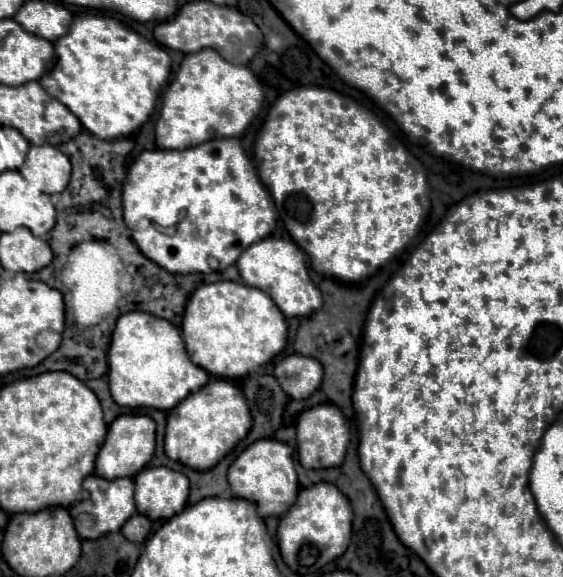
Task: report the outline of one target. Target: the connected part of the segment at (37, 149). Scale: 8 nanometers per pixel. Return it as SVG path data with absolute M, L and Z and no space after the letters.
M32 145L20 169L26 181L44 193L62 193L70 183L70 159L54 145Z

